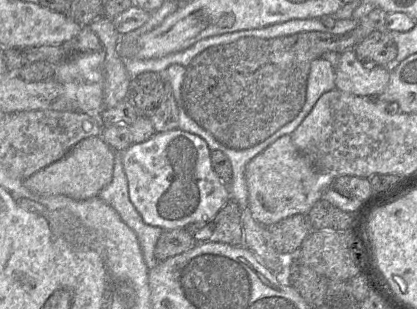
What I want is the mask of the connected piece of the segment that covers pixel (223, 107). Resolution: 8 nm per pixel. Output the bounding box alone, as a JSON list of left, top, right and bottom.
[159,18,374,151]

